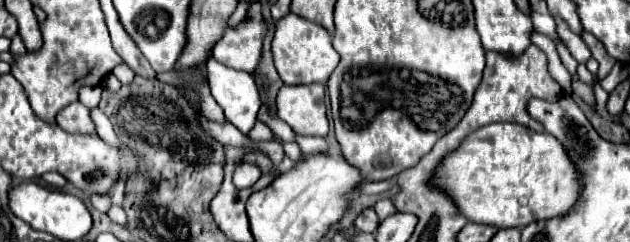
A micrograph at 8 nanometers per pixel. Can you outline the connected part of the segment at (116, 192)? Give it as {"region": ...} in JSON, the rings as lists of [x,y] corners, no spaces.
{"region":[[[118,179],[112,189],[108,191],[108,197],[118,206],[122,206],[124,199],[124,179]]]}

